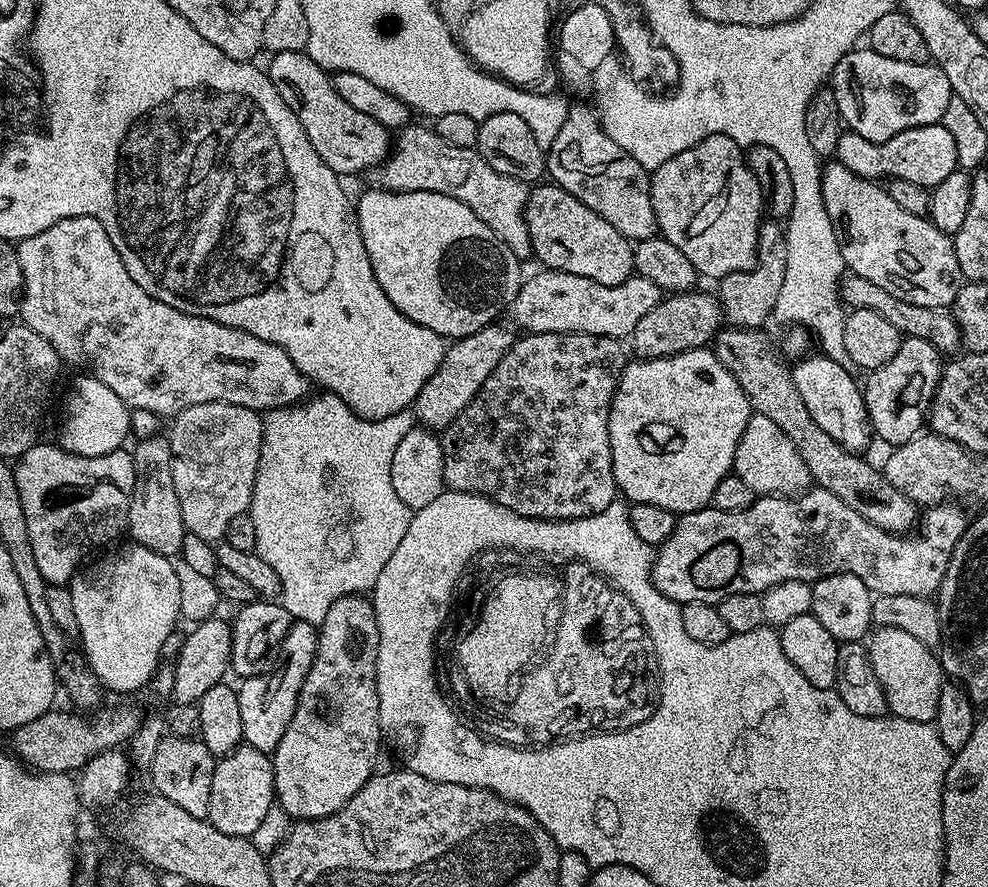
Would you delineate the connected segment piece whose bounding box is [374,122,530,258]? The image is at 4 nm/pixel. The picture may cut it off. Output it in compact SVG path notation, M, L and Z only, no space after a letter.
M412 122L399 129L397 136L400 137L397 140L395 137L394 147L389 151L387 160L375 169L375 183L379 187L390 192L437 192L450 198L458 198L458 202L466 202L466 206L470 206L470 210L474 210L474 214L478 214L478 218L482 218L482 222L486 222L486 226L490 226L490 230L498 234L500 241L514 255L521 258L529 255L530 245L524 221L524 208L528 205L530 188L525 181L498 174L498 170L494 170L494 166L490 166L490 162L486 162L486 158L482 158L475 148L459 148L442 142L442 138L438 138L438 134L431 127L419 128Z

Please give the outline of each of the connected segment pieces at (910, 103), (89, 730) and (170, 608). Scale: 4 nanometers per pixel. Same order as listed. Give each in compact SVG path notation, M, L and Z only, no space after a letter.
M860 46L846 53L830 77L830 90L836 99L840 119L851 131L881 144L899 132L911 132L918 126L939 124L954 95L950 78L935 62L915 64L882 58L871 47Z
M120 704L117 708L108 707L101 707L91 714L81 714L76 710L71 710L72 712L53 710L42 714L34 718L34 722L26 722L12 729L11 751L21 764L37 772L75 773L99 752L127 745L134 733L139 730L142 715L140 716L138 709L131 708L128 704Z
M128 542L125 548L90 564L81 567L70 581L76 632L80 636L79 647L88 660L88 665L109 693L136 692L143 684L145 687L151 681L152 675L160 667L160 651L171 638L172 631L176 628L176 620L181 619L178 574L174 574L174 566L169 557L154 554L154 550L146 550L146 546L135 542Z

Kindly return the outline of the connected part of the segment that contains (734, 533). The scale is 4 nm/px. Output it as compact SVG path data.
M815 486L795 498L761 496L746 510L737 512L711 506L699 508L696 512L683 513L677 519L670 538L659 545L652 566L652 581L658 590L662 590L662 594L666 594L666 598L679 605L686 602L717 605L730 594L762 594L770 586L778 586L778 582L815 582L830 574L843 572L854 574L854 578L862 578L862 582L866 582L868 589L876 596L914 594L931 597L940 591L946 566L950 566L950 554L970 523L970 516L959 507L963 508L956 502L925 507L911 534L882 530L874 526L874 522L866 522L858 510L850 510L842 498L834 498L830 490Z

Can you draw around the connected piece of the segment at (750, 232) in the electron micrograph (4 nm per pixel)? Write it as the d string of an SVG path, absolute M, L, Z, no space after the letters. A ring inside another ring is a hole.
M726 134L702 138L702 142L682 150L682 154L674 154L670 162L662 162L662 166L651 173L650 179L652 185L648 193L654 206L659 235L678 246L678 250L690 258L692 267L701 277L709 276L712 282L719 282L724 276L745 272L756 265L756 250L760 247L758 234L766 205L762 190L748 165L745 149L734 142L734 138Z

